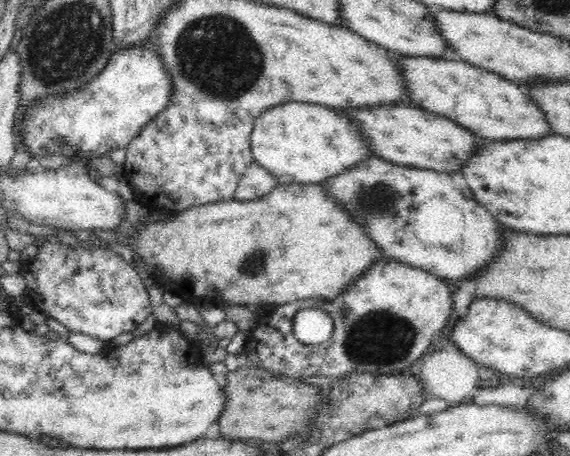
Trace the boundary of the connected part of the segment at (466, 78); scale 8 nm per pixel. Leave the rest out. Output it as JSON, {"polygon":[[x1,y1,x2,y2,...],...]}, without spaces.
{"polygon":[[397,54,396,61,398,61,400,71,407,81,408,100,413,106,422,107,428,112,448,117,478,137,494,142,496,140,518,140,518,138,534,139,548,136,553,131,546,121,547,113,540,109,540,105,528,93,525,93,525,89,508,83,495,72,468,64,457,57,432,58]]}

